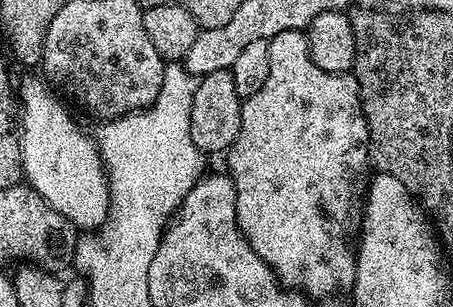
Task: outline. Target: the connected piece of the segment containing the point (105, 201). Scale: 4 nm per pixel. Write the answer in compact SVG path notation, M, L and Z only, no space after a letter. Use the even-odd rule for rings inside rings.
M43 76L28 77L21 85L19 82L18 109L23 180L71 221L77 230L95 230L103 225L112 200L108 194L108 173L95 140L76 126L73 110Z

